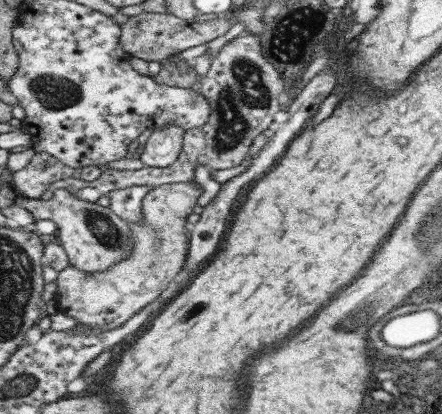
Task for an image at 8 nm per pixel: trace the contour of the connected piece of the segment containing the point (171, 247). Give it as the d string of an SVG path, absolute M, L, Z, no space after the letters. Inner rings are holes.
M193 179L184 183L168 183L150 188L141 199L141 217L143 217L141 222L127 223L132 238L130 257L118 261L117 264L101 272L86 273L70 265L58 272L58 277L55 280L57 292L54 297L57 311L66 317L74 318L76 323L81 325L76 326L75 331L108 331L120 327L125 321L132 318L134 313L138 313L144 305L154 301L166 289L166 285L176 279L187 254L189 225L186 222L186 217L192 213L196 198L201 193L202 189Z

